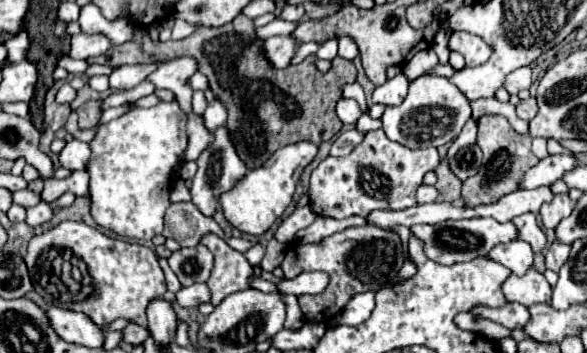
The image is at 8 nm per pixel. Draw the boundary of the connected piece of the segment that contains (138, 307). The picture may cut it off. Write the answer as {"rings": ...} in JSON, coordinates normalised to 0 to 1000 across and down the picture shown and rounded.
{"rings":[[[104,629],[56,669],[43,720],[43,748],[60,827],[80,861],[141,884],[175,929],[199,901],[250,924],[247,878],[254,856],[284,827],[281,776],[257,703],[182,674],[145,629]]]}

